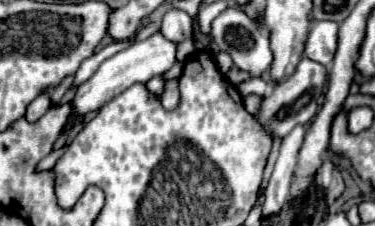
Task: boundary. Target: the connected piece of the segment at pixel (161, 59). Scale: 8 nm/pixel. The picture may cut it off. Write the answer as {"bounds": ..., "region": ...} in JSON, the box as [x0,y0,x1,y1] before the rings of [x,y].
{"bounds":[73,30,177,116],"region":[[[161,30],[155,32],[153,36],[149,36],[147,40],[135,40],[125,50],[107,58],[99,66],[99,70],[87,82],[83,82],[79,86],[79,90],[73,98],[75,116],[83,116],[83,114],[89,114],[91,110],[101,108],[103,104],[107,104],[109,100],[113,100],[115,96],[119,96],[123,90],[127,90],[133,84],[145,84],[149,78],[153,78],[157,74],[165,74],[175,62],[177,62],[177,44],[167,40],[161,34]]]}

